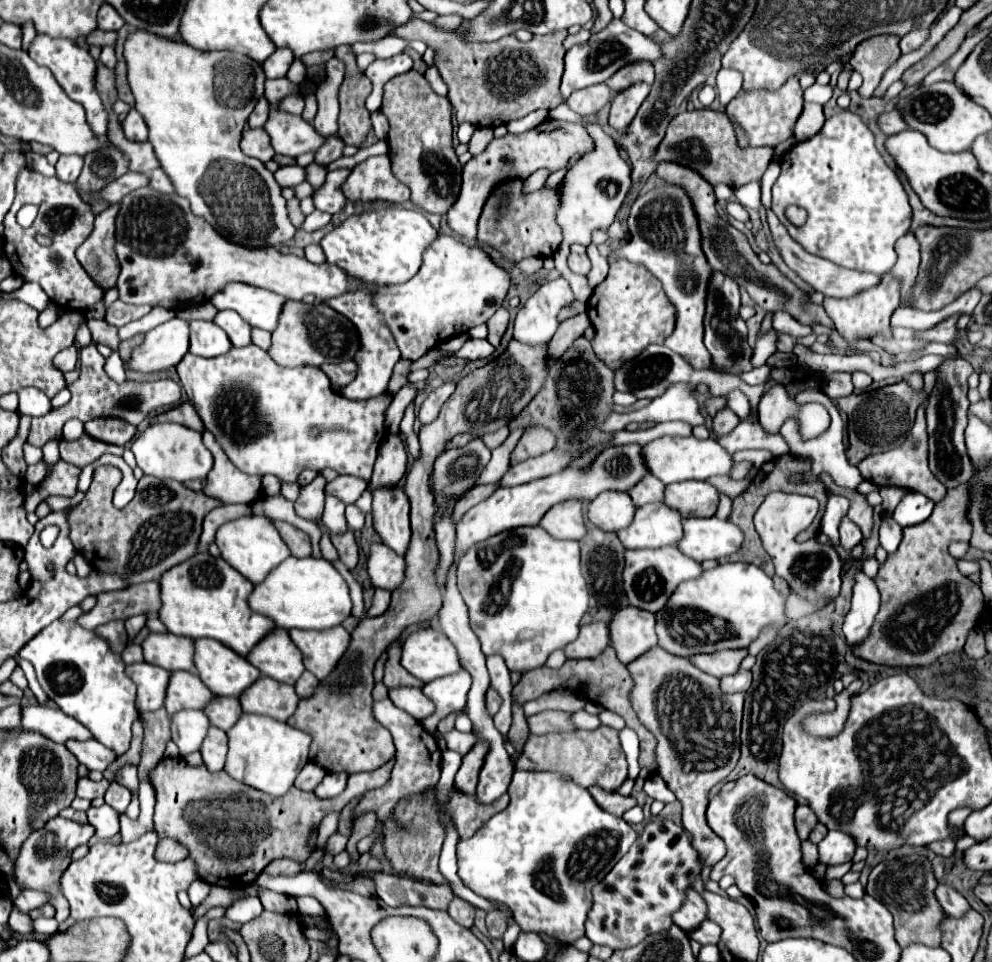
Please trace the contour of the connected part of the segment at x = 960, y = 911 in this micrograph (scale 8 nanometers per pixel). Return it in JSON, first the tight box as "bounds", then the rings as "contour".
{"bounds":[935,884,969,918],"contour":[[[939,884],[935,896],[937,896],[937,900],[939,900],[939,904],[941,904],[941,908],[945,910],[947,916],[961,918],[961,916],[965,916],[969,912],[967,900],[947,884]]]}

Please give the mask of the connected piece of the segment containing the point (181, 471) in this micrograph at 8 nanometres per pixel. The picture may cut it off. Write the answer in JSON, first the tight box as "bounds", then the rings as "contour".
{"bounds":[131,422,213,482],"contour":[[[175,422],[151,424],[139,438],[133,440],[131,450],[137,458],[137,466],[145,474],[157,478],[173,478],[177,482],[187,482],[195,478],[205,478],[213,468],[213,456],[201,442],[201,434]]]}

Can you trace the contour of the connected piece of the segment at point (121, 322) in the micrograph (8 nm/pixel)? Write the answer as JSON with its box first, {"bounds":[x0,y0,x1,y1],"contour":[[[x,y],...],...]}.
{"bounds":[105,300,151,328],"contour":[[[121,300],[113,302],[105,314],[105,320],[117,328],[125,326],[127,322],[133,322],[133,320],[139,320],[141,316],[149,314],[151,312],[151,306],[133,306],[133,304],[125,304]]]}

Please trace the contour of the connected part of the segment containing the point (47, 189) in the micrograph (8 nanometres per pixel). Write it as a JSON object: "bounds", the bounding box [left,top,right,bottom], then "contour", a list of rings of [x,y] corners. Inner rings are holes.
{"bounds":[3,168,103,312],"contour":[[[29,168],[21,170],[21,176],[17,176],[17,196],[7,212],[3,224],[5,224],[5,256],[13,264],[13,270],[17,276],[21,276],[25,282],[37,282],[47,292],[49,300],[55,302],[63,310],[79,310],[85,312],[99,300],[103,300],[103,288],[83,270],[79,260],[75,258],[75,248],[85,242],[85,238],[93,232],[93,220],[95,212],[93,208],[79,196],[75,184],[65,184],[59,178],[45,178],[39,172],[33,172]],[[23,204],[37,204],[39,214],[31,228],[21,228],[15,220],[17,210]],[[37,234],[45,234],[53,238],[53,244],[49,248],[43,248],[35,242]]]}

